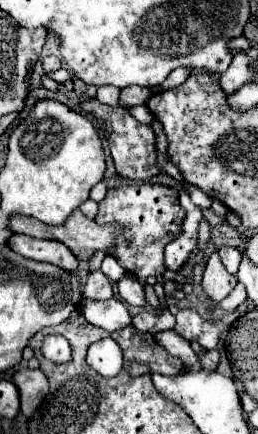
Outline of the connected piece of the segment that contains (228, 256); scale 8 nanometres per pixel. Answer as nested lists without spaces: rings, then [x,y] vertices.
[[[223,247],[223,249],[219,249],[219,255],[221,255],[221,261],[227,267],[227,271],[231,275],[235,275],[239,269],[239,263],[241,263],[241,251],[235,247]]]

